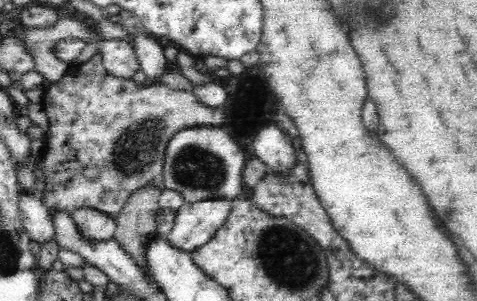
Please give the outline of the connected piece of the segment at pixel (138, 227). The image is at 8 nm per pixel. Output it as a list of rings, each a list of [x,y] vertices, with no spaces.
[[[158,186],[136,189],[115,217],[116,229],[113,238],[146,272],[148,263],[144,256],[144,243],[157,231],[156,218],[161,208],[161,193],[162,189]]]

